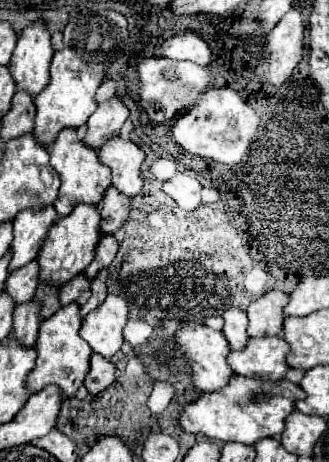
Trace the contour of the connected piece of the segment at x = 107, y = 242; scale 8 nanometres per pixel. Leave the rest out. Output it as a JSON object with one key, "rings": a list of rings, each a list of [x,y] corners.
{"rings":[[[103,236],[101,238],[101,242],[97,244],[97,254],[95,254],[95,258],[93,258],[93,262],[85,268],[85,276],[89,278],[89,280],[93,280],[97,274],[99,274],[99,270],[101,268],[107,268],[111,262],[113,262],[113,258],[115,258],[115,254],[117,254],[117,248],[119,248],[119,244],[117,244],[117,240],[113,238],[113,236]]]}

